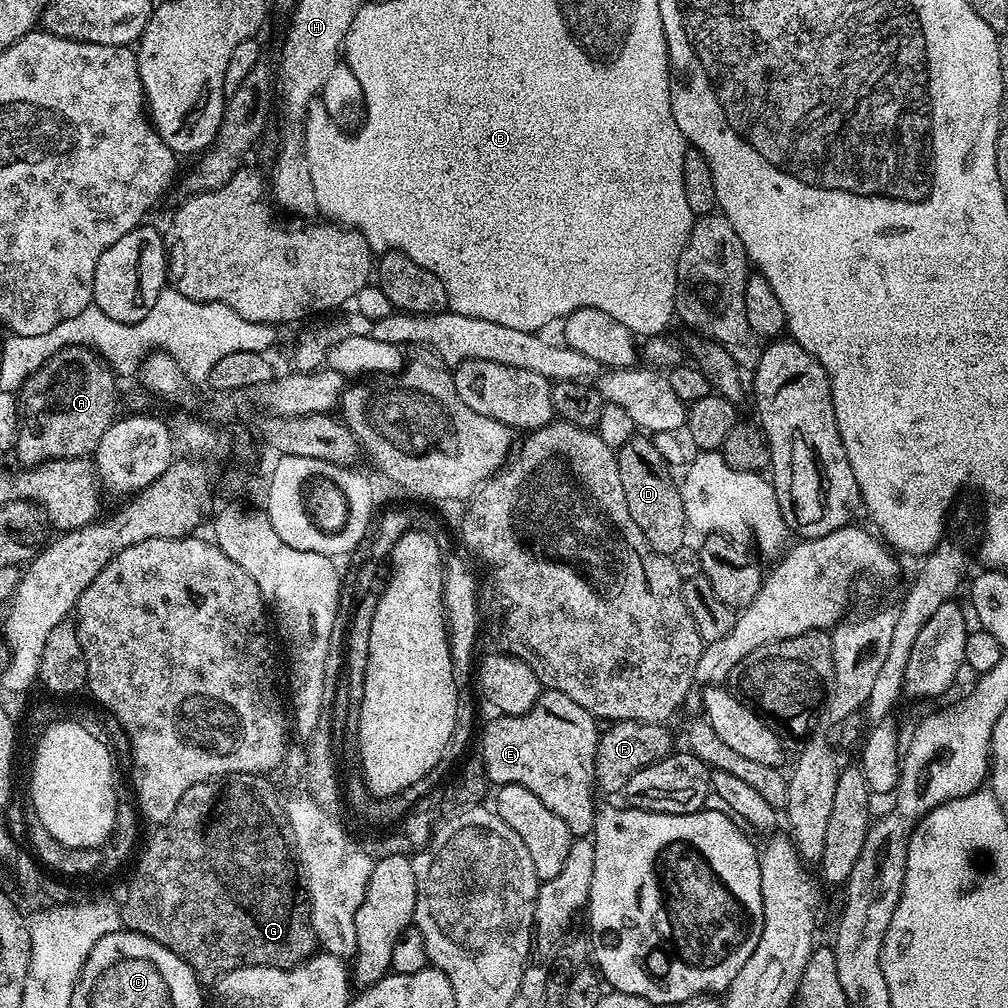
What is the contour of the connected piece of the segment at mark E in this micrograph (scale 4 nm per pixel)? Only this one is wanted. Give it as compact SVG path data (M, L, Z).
M551 690L541 691L538 702L526 714L495 717L484 728L480 752L484 773L493 785L526 786L530 794L538 794L544 805L570 830L573 838L584 838L595 829L596 751L601 729L592 716L574 698Z

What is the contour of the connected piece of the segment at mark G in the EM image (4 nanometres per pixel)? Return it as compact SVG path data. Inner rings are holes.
M234 772L226 776L218 776L214 780L203 780L186 794L178 802L174 814L162 825L155 829L156 832L144 844L144 849L139 849L140 861L132 872L132 881L124 892L124 904L119 905L121 922L123 927L130 932L137 932L146 938L154 938L162 946L174 950L183 958L190 967L195 970L196 975L204 982L215 982L228 972L239 968L294 968L297 964L303 964L309 956L317 951L316 935L312 929L312 909L310 901L302 891L302 880L298 875L298 860L294 855L293 845L289 837L280 833L281 826L285 823L285 805L276 797L276 792L268 788L263 775L250 772Z

